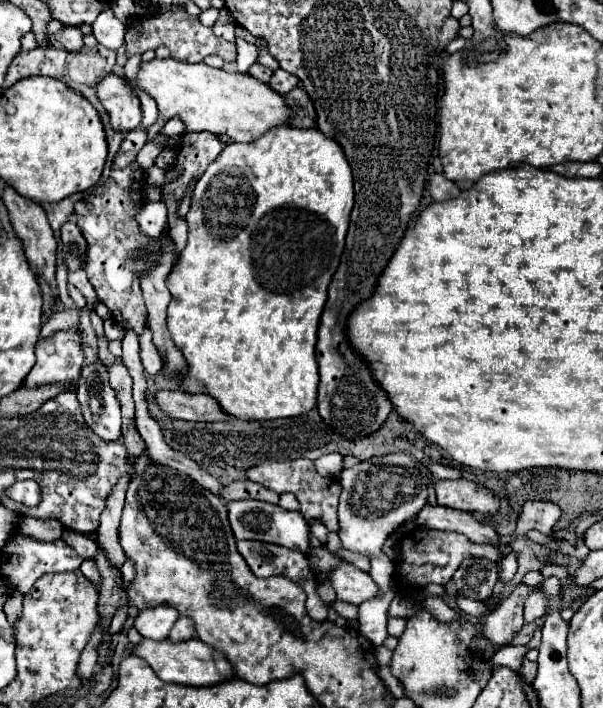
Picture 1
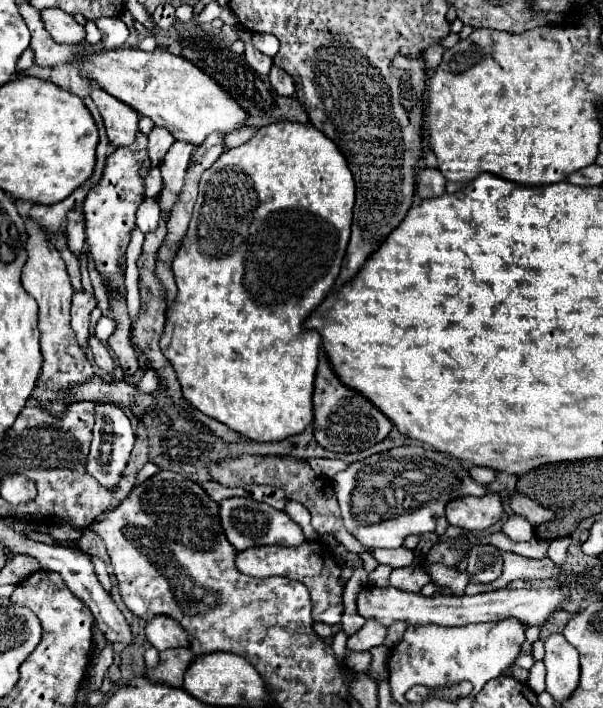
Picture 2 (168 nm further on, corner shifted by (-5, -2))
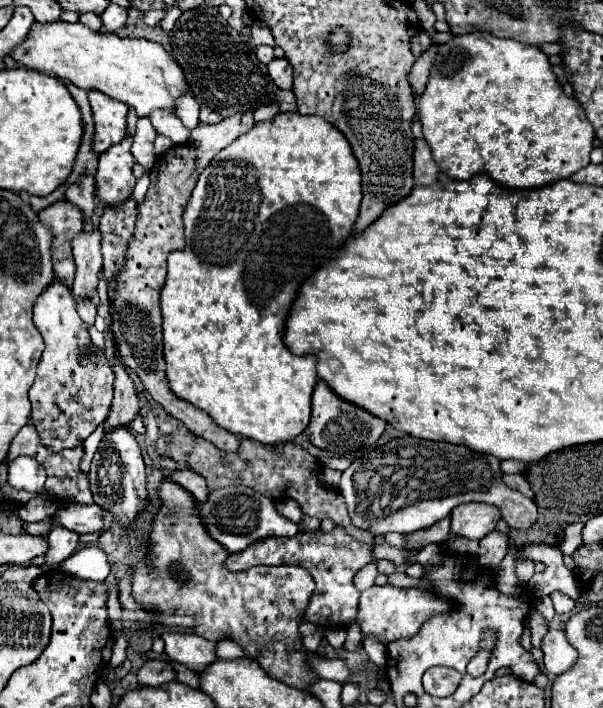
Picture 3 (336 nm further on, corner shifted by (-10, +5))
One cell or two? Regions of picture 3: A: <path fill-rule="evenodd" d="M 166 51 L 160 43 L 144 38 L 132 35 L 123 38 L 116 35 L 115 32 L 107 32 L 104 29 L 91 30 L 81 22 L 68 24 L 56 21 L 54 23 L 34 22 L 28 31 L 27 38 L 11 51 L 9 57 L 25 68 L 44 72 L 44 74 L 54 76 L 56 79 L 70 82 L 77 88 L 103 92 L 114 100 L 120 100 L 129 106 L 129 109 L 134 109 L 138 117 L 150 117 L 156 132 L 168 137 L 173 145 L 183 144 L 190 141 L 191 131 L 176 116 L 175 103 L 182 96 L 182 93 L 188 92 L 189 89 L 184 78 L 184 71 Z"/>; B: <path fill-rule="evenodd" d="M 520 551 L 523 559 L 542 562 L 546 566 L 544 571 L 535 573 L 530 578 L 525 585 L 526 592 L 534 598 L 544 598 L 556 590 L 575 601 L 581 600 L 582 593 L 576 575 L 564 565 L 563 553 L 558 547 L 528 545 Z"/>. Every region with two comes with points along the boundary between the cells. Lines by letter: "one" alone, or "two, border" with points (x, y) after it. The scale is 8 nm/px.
A: two, border (174, 113), (167, 109), (155, 109), (149, 116)
B: one

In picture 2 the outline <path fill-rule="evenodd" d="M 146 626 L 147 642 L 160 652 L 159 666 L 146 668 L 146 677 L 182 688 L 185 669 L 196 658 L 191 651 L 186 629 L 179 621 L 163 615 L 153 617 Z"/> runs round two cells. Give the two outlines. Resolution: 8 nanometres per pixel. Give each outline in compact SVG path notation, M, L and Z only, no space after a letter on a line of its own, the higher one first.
M155 616L147 622L146 626L144 631L147 642L159 652L189 644L186 629L179 621L172 620L172 617Z
M190 644L174 647L160 652L159 666L146 668L146 677L151 681L168 683L172 687L182 688L184 672L196 658Z

